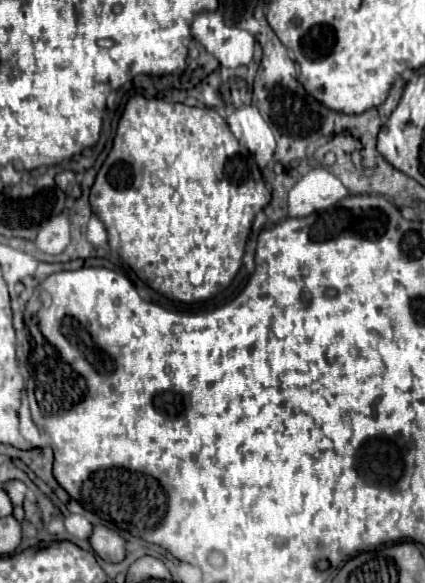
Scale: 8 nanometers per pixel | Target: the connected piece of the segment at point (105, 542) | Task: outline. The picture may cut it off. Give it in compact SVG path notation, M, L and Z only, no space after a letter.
M94 525L90 535L90 545L104 561L110 561L110 563L118 563L126 557L124 539L116 531L104 525Z

